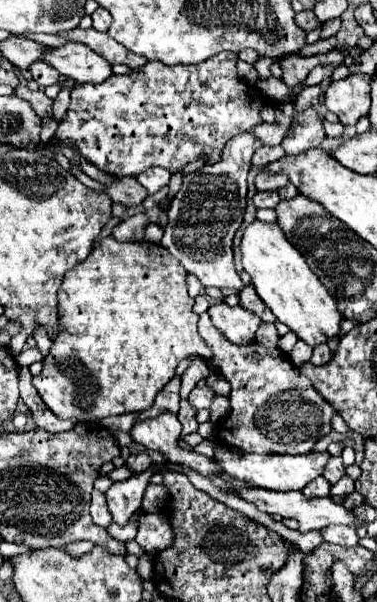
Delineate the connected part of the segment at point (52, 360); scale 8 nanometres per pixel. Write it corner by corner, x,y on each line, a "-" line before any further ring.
113,237
103,239
91,253
89,257
73,267
69,273
65,273
63,277
63,285
59,289
59,333
53,337
53,345
47,353
47,357
43,357
43,371
33,377
33,385
37,389
37,393
41,395
41,399
45,401
45,405
61,419
77,419
77,421
99,421
103,417
109,415
123,415
123,413
137,413
137,411
145,411
153,405
157,393
167,385
169,379
173,379
175,375
175,367
191,357
191,355
201,355
203,359
213,359
213,351
211,347
201,339
201,335
197,333
197,321
199,317
191,311
193,307
193,299
187,295
187,271
183,269
183,265
169,253
169,251
161,251
155,253
155,245
147,245
147,243
119,243

